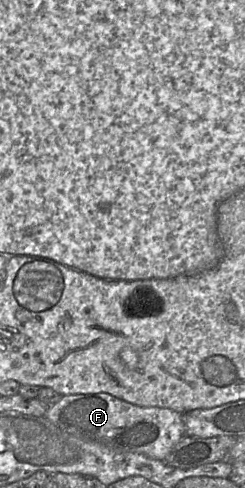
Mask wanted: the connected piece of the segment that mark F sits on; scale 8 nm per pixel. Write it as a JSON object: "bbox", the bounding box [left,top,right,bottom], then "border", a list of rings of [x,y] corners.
{"bbox":[44,393,185,461],"border":[[[108,393],[63,395],[58,402],[48,406],[44,417],[61,430],[81,439],[98,441],[117,450],[144,454],[161,461],[185,435],[183,414],[168,408],[137,406]]]}

